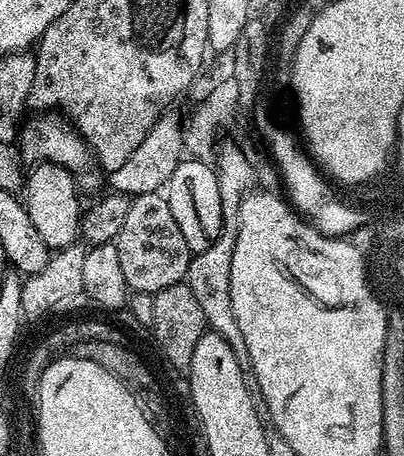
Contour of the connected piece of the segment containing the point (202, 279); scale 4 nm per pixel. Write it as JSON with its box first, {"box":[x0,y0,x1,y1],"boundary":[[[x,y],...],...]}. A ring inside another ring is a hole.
{"box":[185,141,255,375],"boundary":[[[224,141],[218,147],[213,169],[217,176],[217,188],[221,192],[221,232],[217,240],[209,244],[207,250],[200,250],[192,253],[191,263],[187,269],[185,285],[193,292],[193,297],[197,300],[203,313],[204,323],[214,333],[220,334],[233,348],[233,356],[237,356],[237,364],[241,364],[241,372],[246,375],[251,374],[251,361],[249,360],[249,348],[245,345],[245,340],[241,337],[241,327],[237,325],[237,316],[233,316],[233,296],[229,288],[229,272],[233,268],[233,248],[237,248],[237,216],[241,208],[241,200],[246,194],[252,193],[255,182],[255,170],[251,167],[251,162],[247,159],[247,154],[235,142]]]}

